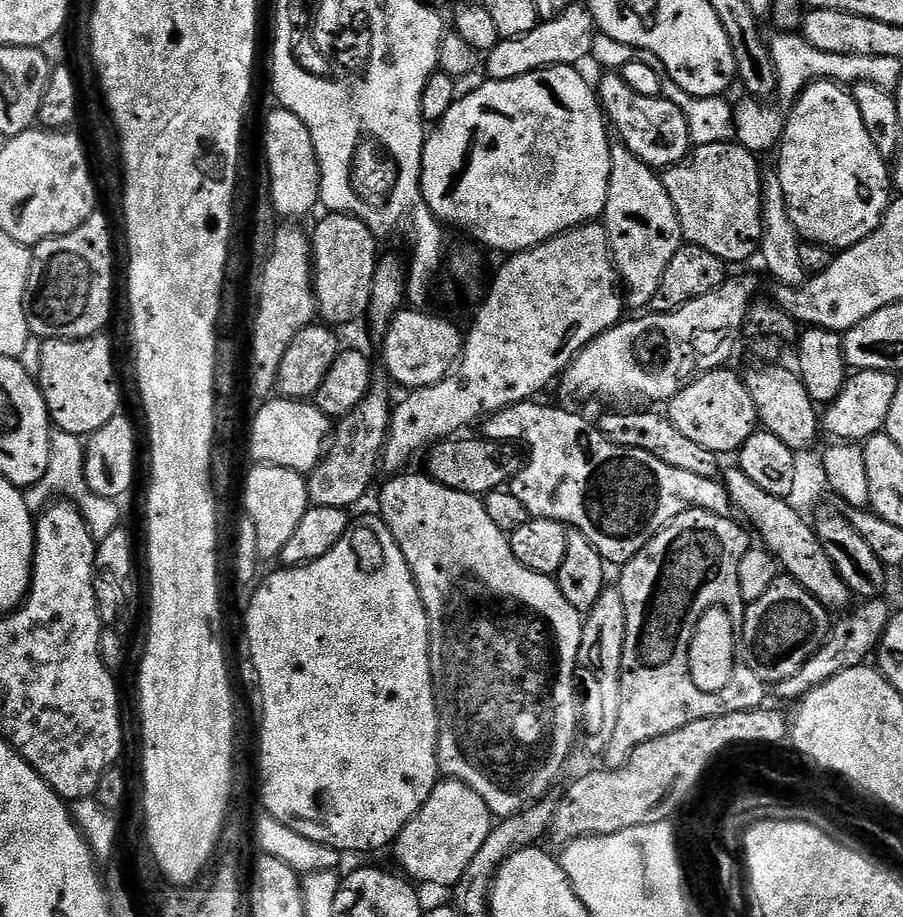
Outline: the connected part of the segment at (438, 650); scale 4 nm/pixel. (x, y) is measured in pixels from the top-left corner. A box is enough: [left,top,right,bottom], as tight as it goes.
[378,474,584,818]

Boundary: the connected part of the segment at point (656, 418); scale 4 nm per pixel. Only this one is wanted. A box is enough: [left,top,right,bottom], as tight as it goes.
[598,410,717,478]

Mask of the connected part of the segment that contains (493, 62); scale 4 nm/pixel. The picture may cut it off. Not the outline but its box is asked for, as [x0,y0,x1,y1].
[482,2,598,80]

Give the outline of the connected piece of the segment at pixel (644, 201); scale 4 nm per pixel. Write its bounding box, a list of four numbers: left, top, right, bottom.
[602,142,685,310]

